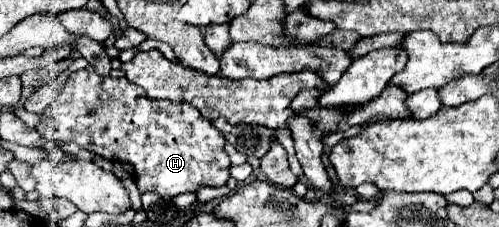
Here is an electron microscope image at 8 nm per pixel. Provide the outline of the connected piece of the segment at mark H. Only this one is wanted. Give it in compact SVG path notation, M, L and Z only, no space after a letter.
M91 65L67 77L55 101L41 115L41 123L37 131L49 141L57 141L57 143L73 141L81 149L101 155L107 161L131 163L135 167L135 183L139 191L141 193L153 191L153 193L159 193L163 199L165 197L169 199L187 191L197 191L199 187L205 187L205 185L221 187L229 179L231 161L223 149L225 135L217 131L209 119L201 117L201 113L197 113L193 105L189 105L187 101L173 103L169 99L153 101L145 97L141 87L133 85L125 77L123 79L115 79L111 75L101 77L95 73Z

